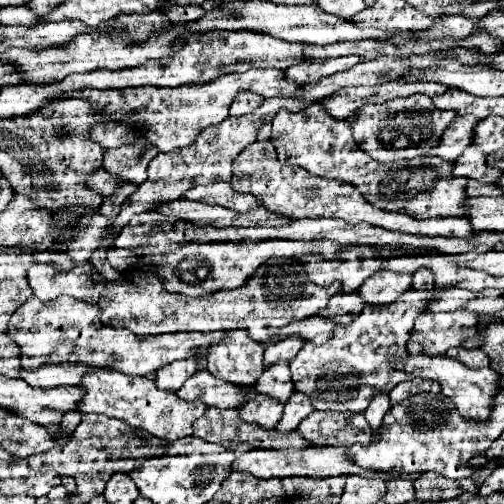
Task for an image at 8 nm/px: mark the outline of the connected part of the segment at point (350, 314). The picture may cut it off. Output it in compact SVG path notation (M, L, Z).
M337 293L335 297L329 299L327 307L323 307L319 311L319 315L333 319L335 323L349 325L361 313L361 309L363 309L363 305L361 305L361 297L357 297L357 293L349 293L349 295Z

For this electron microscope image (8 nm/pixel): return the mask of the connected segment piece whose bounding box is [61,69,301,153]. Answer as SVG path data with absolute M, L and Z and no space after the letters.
M249 69L247 73L237 75L221 75L207 83L195 85L179 85L179 87L125 87L125 89L79 89L61 95L61 99L85 99L89 101L93 111L103 111L111 119L121 121L123 115L137 113L139 123L143 125L143 133L151 145L155 145L161 153L193 145L197 135L209 127L227 119L229 105L241 91L251 91L257 95L269 97L293 97L301 89L291 81L283 79L281 69Z

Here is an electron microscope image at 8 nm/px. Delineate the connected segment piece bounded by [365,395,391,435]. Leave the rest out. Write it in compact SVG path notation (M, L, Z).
M377 395L373 397L373 401L369 403L367 411L365 411L365 419L367 423L371 425L373 429L373 435L379 435L379 427L381 427L381 421L385 417L385 413L389 411L389 397L387 395Z

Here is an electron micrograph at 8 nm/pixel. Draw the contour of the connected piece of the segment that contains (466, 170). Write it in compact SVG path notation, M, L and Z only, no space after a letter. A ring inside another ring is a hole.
M469 145L463 155L455 161L451 175L453 177L467 177L467 179L477 179L481 183L493 183L497 177L501 177L501 169L489 167L485 163L483 153L477 149L477 145Z

